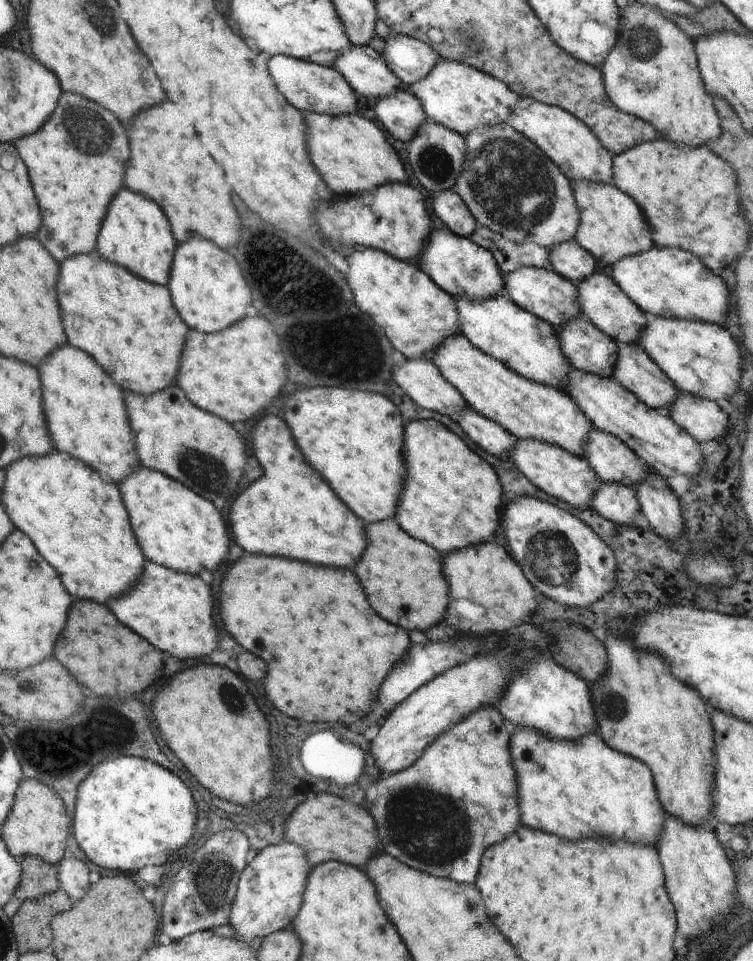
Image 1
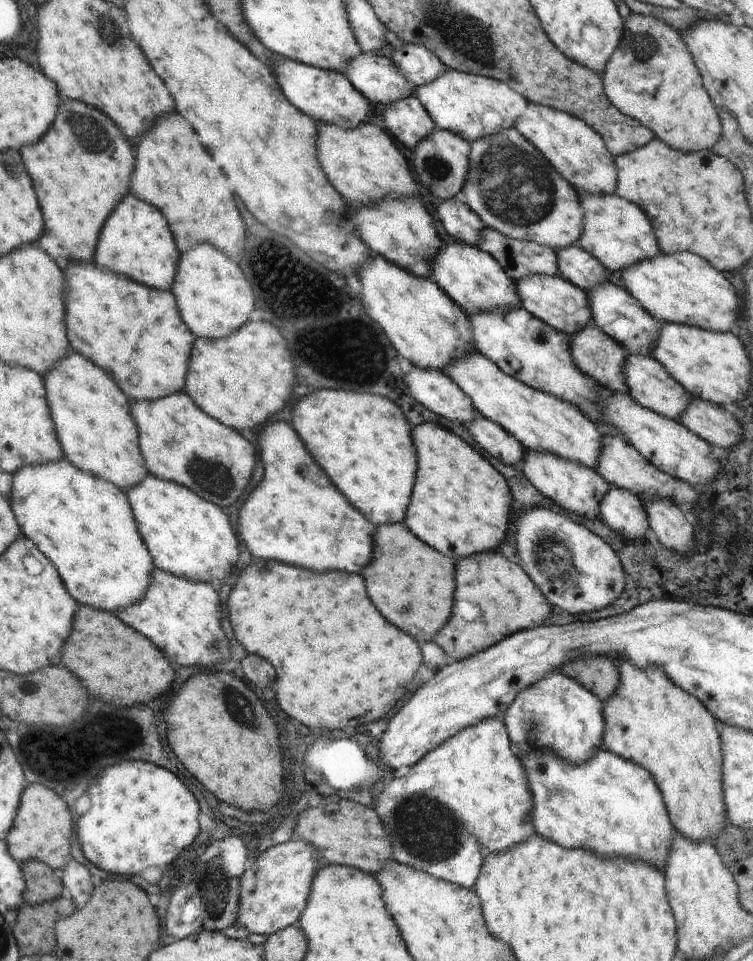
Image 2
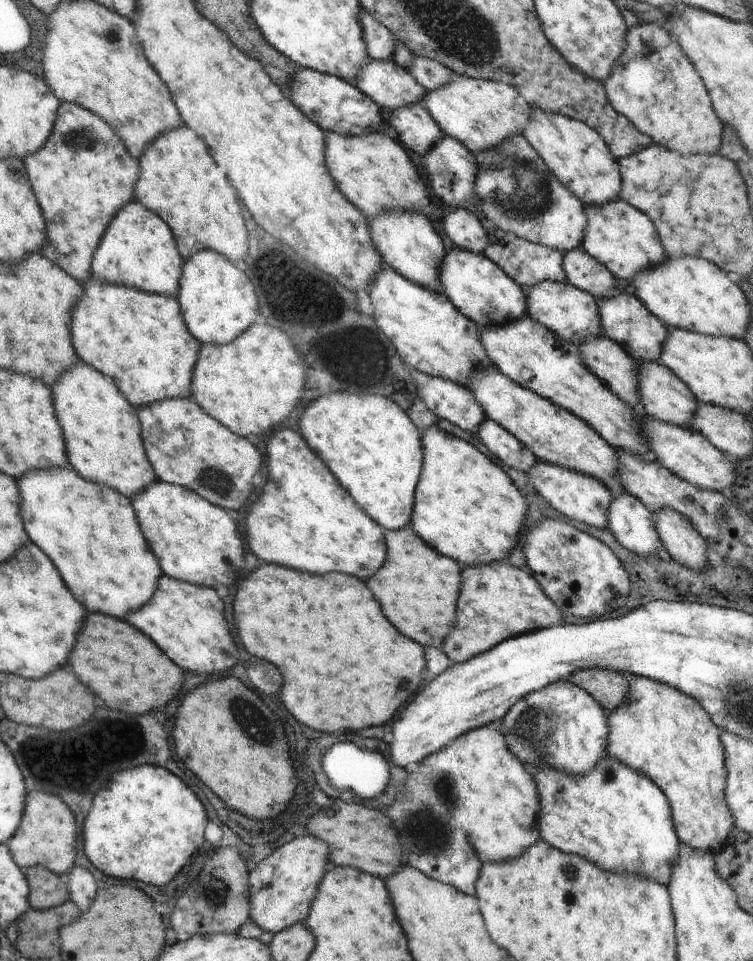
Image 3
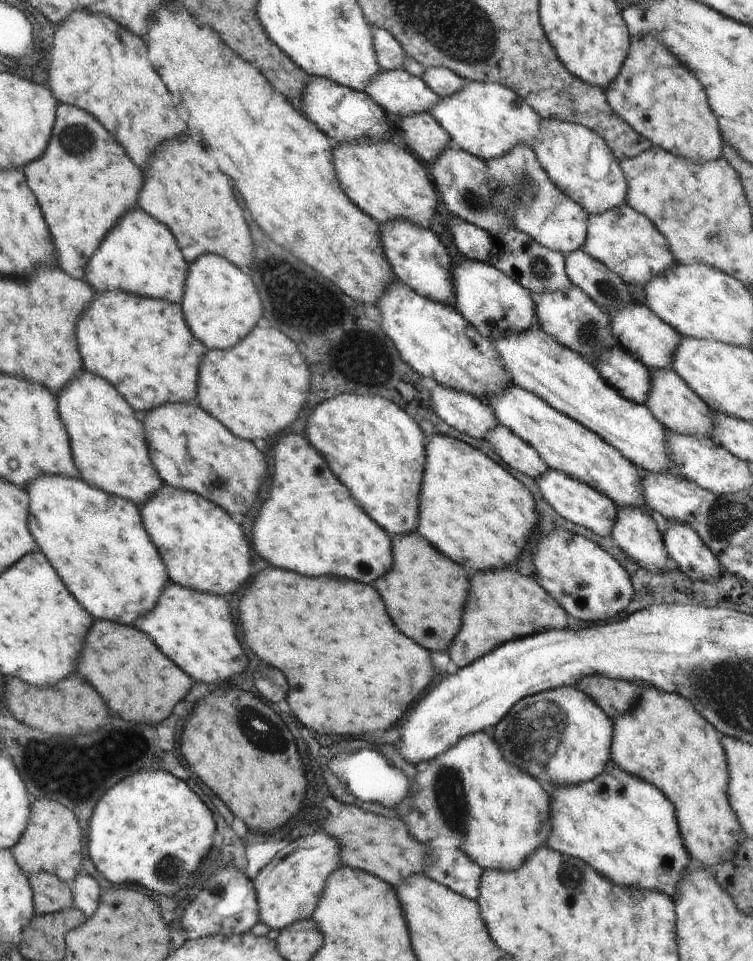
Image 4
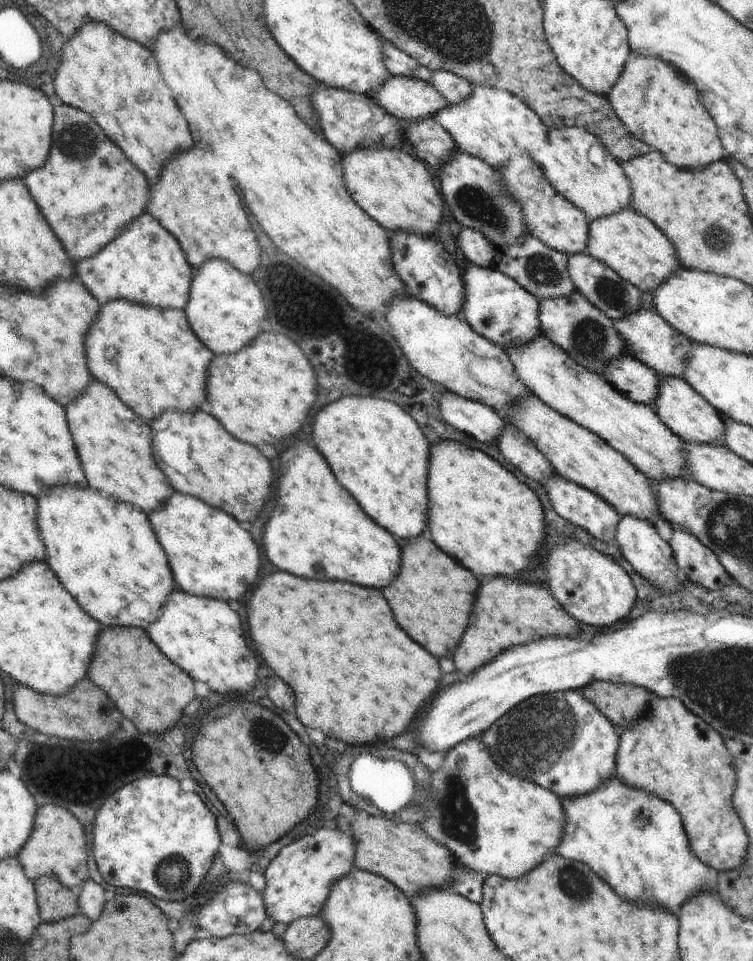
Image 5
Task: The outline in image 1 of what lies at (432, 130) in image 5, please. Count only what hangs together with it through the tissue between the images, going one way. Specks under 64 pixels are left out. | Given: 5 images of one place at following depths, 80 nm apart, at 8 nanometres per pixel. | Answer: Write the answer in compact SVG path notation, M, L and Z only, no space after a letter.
M406 87L378 99L374 114L396 140L409 142L428 118L420 101Z

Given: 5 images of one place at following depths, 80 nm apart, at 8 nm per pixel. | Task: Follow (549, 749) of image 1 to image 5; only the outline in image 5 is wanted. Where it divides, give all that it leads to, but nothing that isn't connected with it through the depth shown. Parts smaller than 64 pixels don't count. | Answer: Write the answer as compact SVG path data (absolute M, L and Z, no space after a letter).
M615 774L593 793L563 800L562 806L565 810L565 825L557 853L587 864L625 901L667 909L678 917L686 901L701 893L712 895L716 892L718 872L693 854L681 816L670 803L624 784Z

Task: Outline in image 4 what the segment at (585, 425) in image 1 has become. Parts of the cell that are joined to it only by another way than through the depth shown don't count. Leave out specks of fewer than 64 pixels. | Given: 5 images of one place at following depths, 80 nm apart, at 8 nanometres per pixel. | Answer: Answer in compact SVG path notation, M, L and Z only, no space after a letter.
M516 384L488 399L486 404L493 408L498 424L509 428L534 448L550 469L562 471L565 475L590 485L613 500L618 507L644 507L640 469L583 424L558 412L544 399Z

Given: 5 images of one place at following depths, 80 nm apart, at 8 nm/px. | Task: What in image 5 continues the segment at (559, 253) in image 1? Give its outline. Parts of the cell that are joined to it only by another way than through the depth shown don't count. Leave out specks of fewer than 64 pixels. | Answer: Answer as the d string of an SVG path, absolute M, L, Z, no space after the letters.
M576 253L569 255L567 269L576 290L582 293L598 310L601 310L612 322L632 316L642 309L641 290L625 281L615 270L606 266L592 255Z

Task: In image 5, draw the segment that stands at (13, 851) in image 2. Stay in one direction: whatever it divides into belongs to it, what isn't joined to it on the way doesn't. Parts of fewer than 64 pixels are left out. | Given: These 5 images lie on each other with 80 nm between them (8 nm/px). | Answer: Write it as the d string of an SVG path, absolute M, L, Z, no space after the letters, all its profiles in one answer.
M43 805L35 816L34 830L31 838L17 856L24 872L34 882L39 876L54 877L63 885L73 890L80 890L90 878L88 869L88 852L86 852L86 834L80 822L64 808Z

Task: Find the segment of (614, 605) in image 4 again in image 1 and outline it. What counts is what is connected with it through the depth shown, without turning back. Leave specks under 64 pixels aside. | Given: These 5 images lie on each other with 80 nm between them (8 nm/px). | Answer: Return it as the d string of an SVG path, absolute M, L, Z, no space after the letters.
M522 495L513 503L504 505L501 524L508 542L504 548L519 564L524 576L538 590L540 597L550 598L570 608L578 608L578 606L588 608L614 590L616 560L612 550L587 524L576 518L570 511L550 502Z

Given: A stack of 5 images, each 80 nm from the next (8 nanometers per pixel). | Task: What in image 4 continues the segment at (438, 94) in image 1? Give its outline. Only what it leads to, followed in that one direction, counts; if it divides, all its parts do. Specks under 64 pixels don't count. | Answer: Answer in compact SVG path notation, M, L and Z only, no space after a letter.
M468 81L452 96L440 99L429 110L438 124L462 150L484 162L507 155L514 147L528 145L540 135L541 116L512 89L496 83Z

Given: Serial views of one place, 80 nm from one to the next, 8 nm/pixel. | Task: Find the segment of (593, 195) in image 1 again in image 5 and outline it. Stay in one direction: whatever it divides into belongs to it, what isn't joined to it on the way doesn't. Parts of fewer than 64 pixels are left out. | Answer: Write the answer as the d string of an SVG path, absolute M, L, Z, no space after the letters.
M632 208L589 222L586 253L615 270L625 281L643 291L655 291L682 266L673 244L656 225Z

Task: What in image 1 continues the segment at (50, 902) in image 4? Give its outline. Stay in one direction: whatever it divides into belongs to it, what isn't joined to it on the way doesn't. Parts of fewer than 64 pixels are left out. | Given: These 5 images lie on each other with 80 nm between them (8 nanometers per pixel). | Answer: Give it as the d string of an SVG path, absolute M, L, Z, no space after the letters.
M24 855L18 860L22 865L22 879L14 895L20 901L30 901L56 892L57 866L50 866L48 861L32 855Z

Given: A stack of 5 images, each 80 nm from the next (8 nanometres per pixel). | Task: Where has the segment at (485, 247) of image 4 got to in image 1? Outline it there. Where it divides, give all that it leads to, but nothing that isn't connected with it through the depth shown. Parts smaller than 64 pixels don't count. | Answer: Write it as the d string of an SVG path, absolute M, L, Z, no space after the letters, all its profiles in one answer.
M454 190L435 192L432 198L435 214L456 236L471 238L478 226L466 203Z

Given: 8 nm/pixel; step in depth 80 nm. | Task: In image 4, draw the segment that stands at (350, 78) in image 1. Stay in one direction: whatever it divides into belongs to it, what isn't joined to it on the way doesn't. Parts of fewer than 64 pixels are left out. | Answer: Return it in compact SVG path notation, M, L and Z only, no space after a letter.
M405 69L381 70L368 84L364 92L383 110L407 117L428 113L441 98L417 76Z

